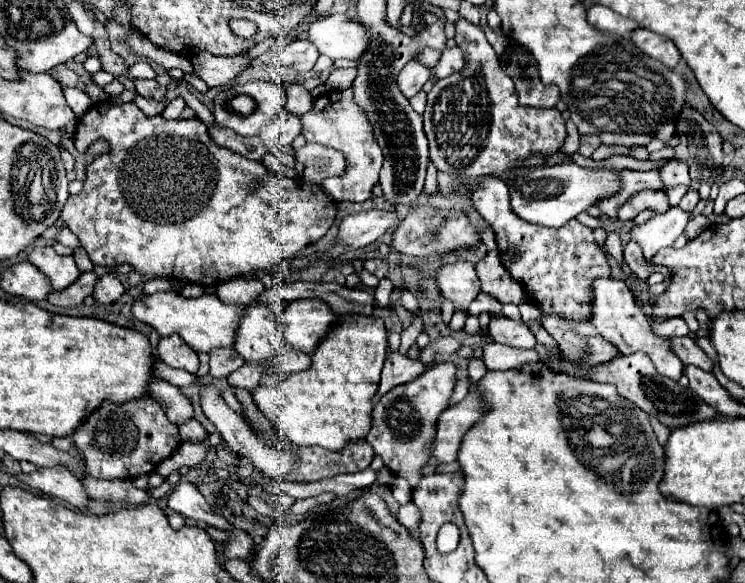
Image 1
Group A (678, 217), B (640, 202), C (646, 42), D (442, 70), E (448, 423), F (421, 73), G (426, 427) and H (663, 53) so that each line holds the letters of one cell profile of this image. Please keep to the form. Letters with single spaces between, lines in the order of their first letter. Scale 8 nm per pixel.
A
B
C H
D
E
F
G

